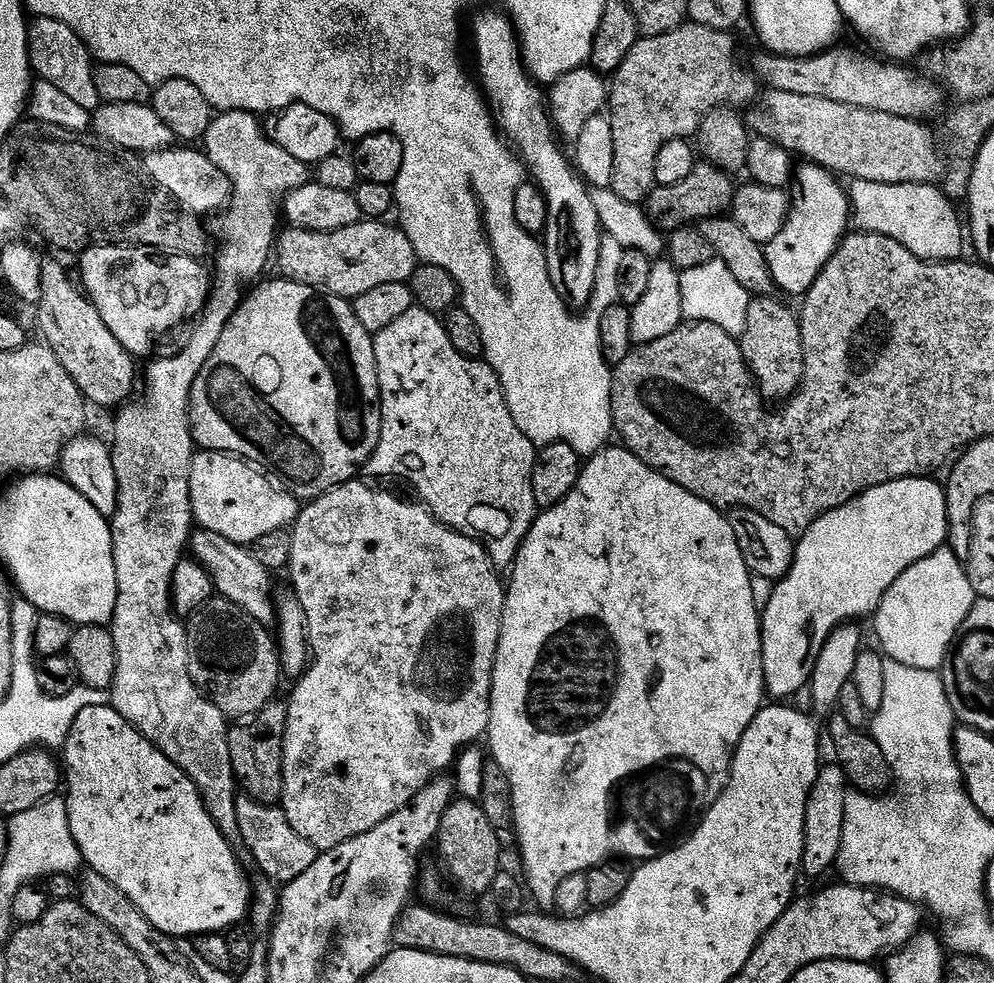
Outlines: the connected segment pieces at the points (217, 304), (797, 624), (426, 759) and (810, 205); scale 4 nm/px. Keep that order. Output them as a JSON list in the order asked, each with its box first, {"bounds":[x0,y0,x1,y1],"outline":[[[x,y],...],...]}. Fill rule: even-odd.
[{"bounds":[110,111,312,842],"outline":[[[248,111],[219,113],[213,117],[204,135],[203,151],[210,162],[214,162],[214,166],[218,166],[218,170],[222,170],[222,174],[226,174],[226,178],[232,183],[232,199],[219,217],[220,240],[224,243],[224,249],[216,256],[216,272],[214,268],[208,303],[204,306],[199,317],[200,325],[193,330],[188,345],[177,356],[164,356],[161,360],[154,361],[149,366],[148,373],[145,376],[143,373],[143,383],[144,380],[148,383],[144,388],[144,401],[141,404],[129,402],[115,413],[116,425],[112,428],[112,440],[110,439],[114,474],[118,478],[118,506],[110,518],[114,570],[118,574],[118,602],[114,606],[110,631],[114,638],[118,666],[110,689],[110,704],[118,714],[122,714],[122,718],[126,718],[126,722],[133,724],[154,747],[162,750],[166,758],[170,758],[170,762],[178,765],[191,778],[200,797],[204,799],[210,818],[214,818],[218,830],[229,842],[239,841],[240,838],[236,813],[238,785],[230,762],[228,741],[230,720],[222,714],[222,710],[218,710],[218,706],[214,706],[214,702],[210,702],[207,696],[197,690],[196,683],[190,678],[188,634],[185,621],[180,621],[183,619],[172,607],[172,579],[194,531],[190,502],[194,441],[192,424],[188,421],[192,387],[198,374],[202,374],[210,354],[214,354],[214,346],[218,346],[218,338],[222,338],[222,330],[226,330],[230,318],[239,308],[246,289],[261,279],[259,276],[263,274],[268,260],[270,264],[273,259],[274,245],[278,239],[276,216],[278,220],[284,199],[312,180],[311,167],[298,161],[298,158],[291,157],[286,150],[274,143],[265,129],[263,132],[259,120],[261,119],[255,113]]]},{"bounds":[760,476,948,697],"outline":[[[907,476],[901,480],[891,480],[882,486],[874,486],[860,496],[856,496],[850,502],[846,502],[842,506],[838,506],[834,510],[830,510],[818,517],[810,526],[810,530],[806,530],[803,536],[795,541],[796,553],[794,554],[794,562],[790,566],[790,570],[784,575],[784,579],[775,581],[770,602],[762,609],[760,637],[762,638],[762,662],[764,663],[764,687],[767,695],[769,697],[792,696],[795,692],[802,691],[803,688],[805,691],[809,687],[812,671],[818,662],[818,654],[822,650],[826,638],[830,638],[833,630],[840,627],[841,624],[860,622],[863,616],[871,617],[875,614],[880,609],[882,598],[890,590],[890,586],[894,586],[894,582],[898,582],[898,578],[902,578],[902,574],[906,570],[910,570],[910,566],[914,566],[914,562],[922,562],[922,558],[926,558],[940,548],[945,547],[947,538],[948,507],[946,506],[946,488],[941,481],[939,484],[936,478],[929,478],[928,476]]]},{"bounds":[282,479,506,853],"outline":[[[354,479],[347,484],[339,484],[326,495],[305,503],[290,529],[292,545],[287,571],[292,572],[291,591],[304,611],[311,664],[304,675],[295,681],[296,689],[286,700],[288,721],[284,735],[282,807],[286,818],[290,818],[290,826],[294,826],[306,842],[315,846],[317,853],[342,846],[342,842],[350,842],[350,838],[358,838],[358,834],[366,834],[374,830],[374,826],[386,822],[390,814],[402,810],[402,806],[411,802],[430,781],[445,775],[455,765],[460,753],[473,747],[479,741],[476,739],[487,733],[492,705],[492,675],[500,627],[504,621],[506,584],[496,577],[497,569],[480,543],[453,528],[447,528],[427,507],[399,500],[388,492],[379,492],[368,484],[360,483],[359,479]]]},{"bounds":[764,162,850,298],"outline":[[[804,162],[795,169],[788,217],[782,230],[778,230],[775,238],[764,248],[772,281],[781,293],[784,291],[796,298],[803,297],[810,286],[814,286],[818,274],[826,262],[830,262],[836,247],[849,231],[850,196],[845,185],[843,188],[839,183],[843,184],[833,173],[817,164]]]}]

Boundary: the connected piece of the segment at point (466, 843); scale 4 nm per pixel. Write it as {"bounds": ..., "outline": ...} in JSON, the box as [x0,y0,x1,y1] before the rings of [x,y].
{"bounds":[434,798,501,896],"outline":[[[456,798],[442,814],[440,829],[434,841],[434,848],[440,851],[440,864],[444,872],[468,896],[491,893],[494,878],[501,872],[498,834],[479,803],[470,798]]]}

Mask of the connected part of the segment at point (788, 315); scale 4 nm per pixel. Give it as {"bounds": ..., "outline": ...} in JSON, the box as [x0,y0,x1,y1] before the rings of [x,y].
{"bounds":[739,295,804,402],"outline":[[[775,295],[749,299],[744,335],[739,337],[744,362],[752,371],[760,395],[768,402],[784,402],[796,395],[804,377],[804,343],[800,321],[793,309],[791,312],[782,301],[776,299]]]}

